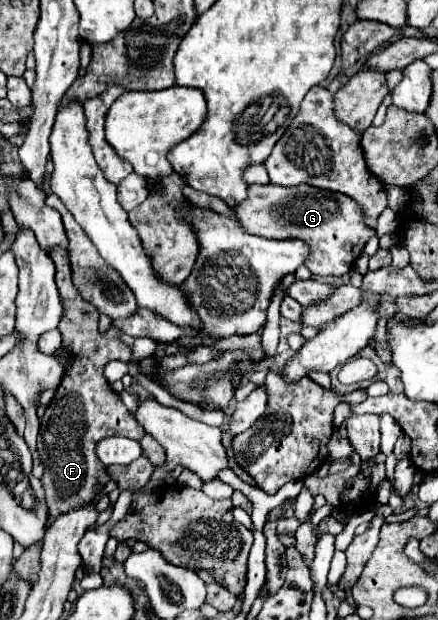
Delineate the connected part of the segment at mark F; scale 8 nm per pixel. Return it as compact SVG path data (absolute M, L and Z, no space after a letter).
M56 247L50 257L56 265L58 291L66 309L58 329L62 333L62 343L72 343L72 351L76 351L76 363L64 373L54 401L48 405L44 417L40 419L42 425L38 433L38 451L44 461L42 485L52 515L48 523L52 523L56 515L92 501L98 493L96 485L106 485L110 481L108 469L96 455L96 445L100 439L119 435L140 441L145 435L144 427L128 413L118 393L102 375L102 369L108 361L130 361L132 349L124 341L112 339L110 335L98 331L100 311L90 301L86 301L72 283L68 251L60 251L60 247Z

